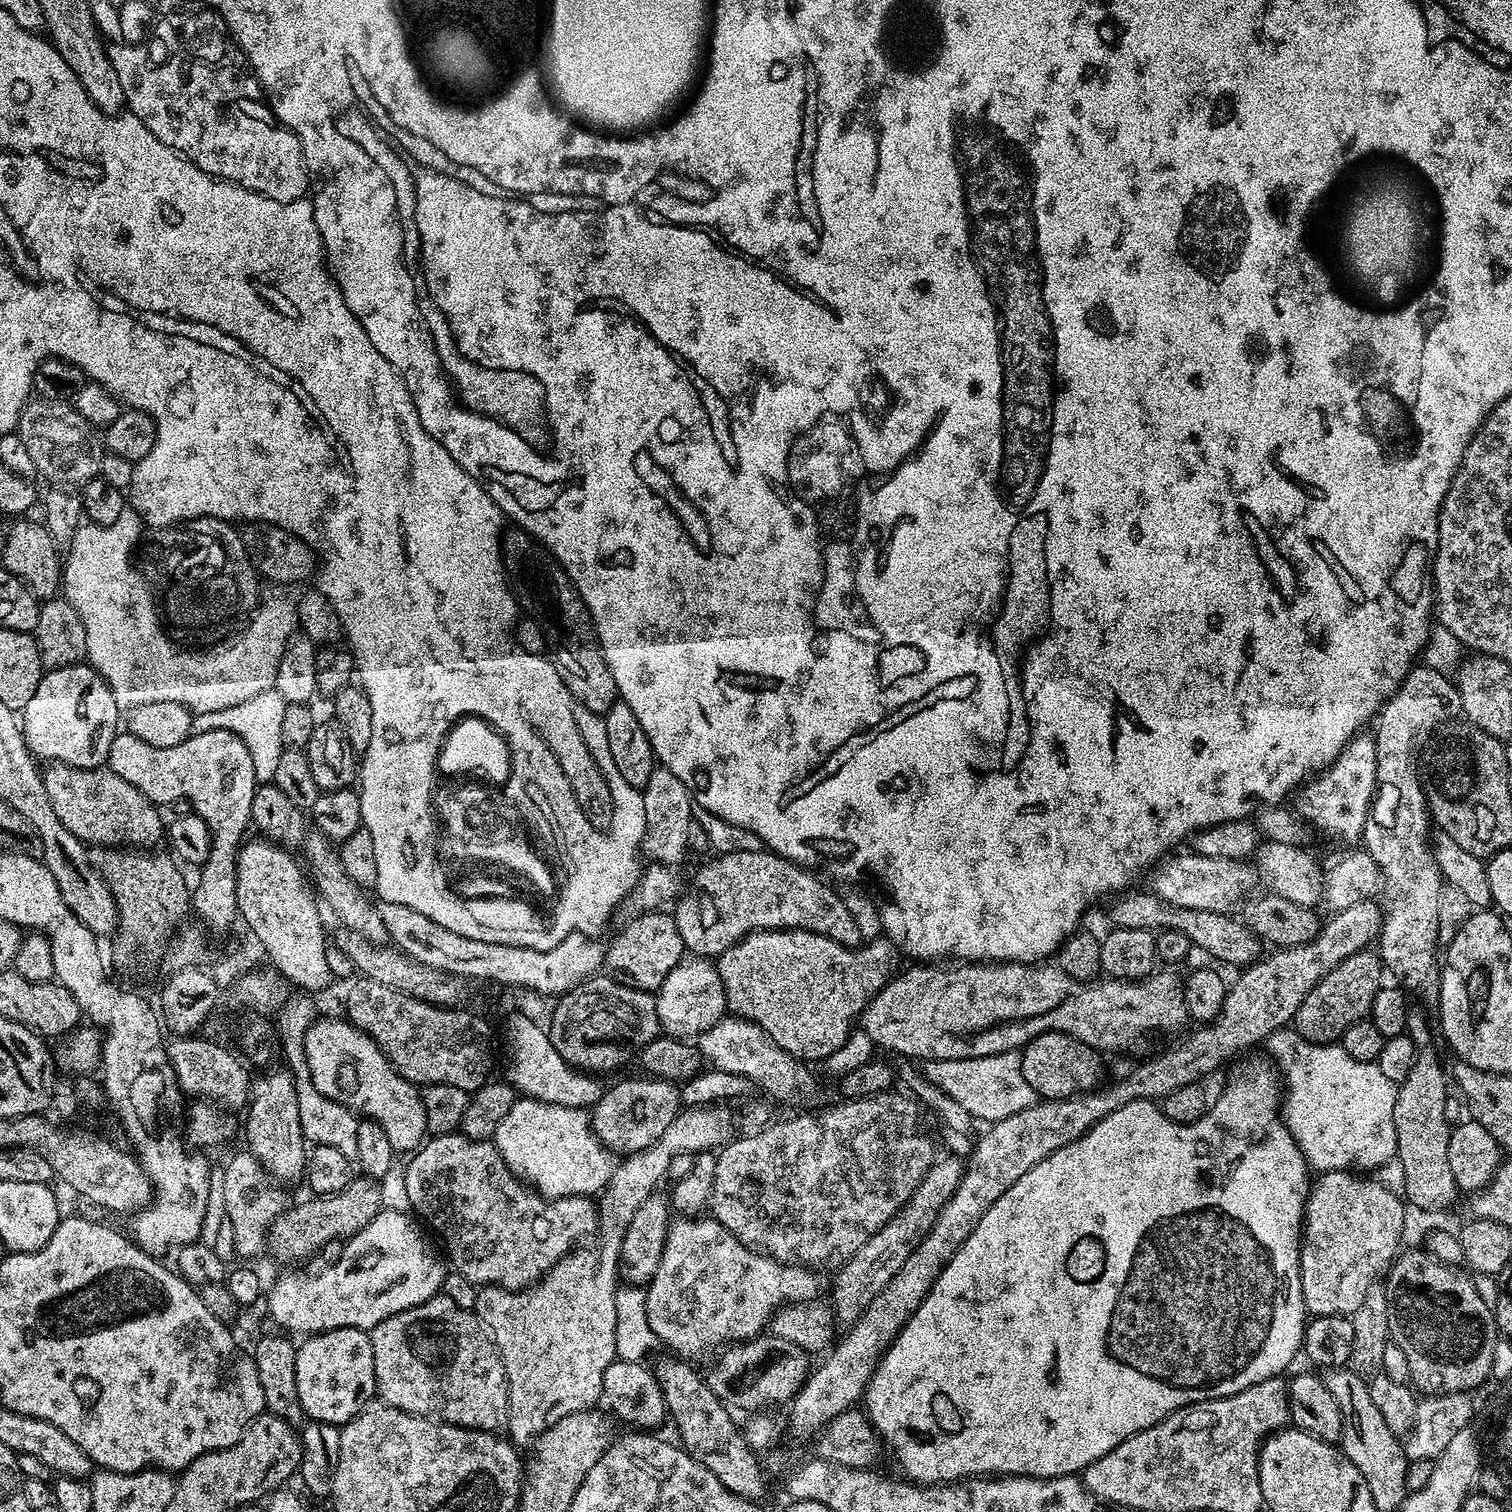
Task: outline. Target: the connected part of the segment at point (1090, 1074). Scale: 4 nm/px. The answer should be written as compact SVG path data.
M1044 1032L1040 1036L1035 1036L1020 1052L1020 1065L1026 1082L1034 1089L1037 1097L1045 1100L1068 1100L1071 1096L1079 1096L1082 1090L1095 1089L1101 1083L1100 1075L1104 1072L1100 1059L1102 1056L1097 1049L1069 1036L1063 1036L1060 1032Z

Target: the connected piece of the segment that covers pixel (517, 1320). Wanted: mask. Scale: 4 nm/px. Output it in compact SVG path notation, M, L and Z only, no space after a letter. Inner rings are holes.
M573 1250L562 1257L535 1286L523 1290L484 1286L476 1294L474 1311L500 1351L508 1375L506 1432L520 1446L535 1441L541 1432L554 1426L554 1422L591 1409L604 1390L603 1372L617 1359L612 1276L600 1272L600 1260L594 1253L580 1251Z

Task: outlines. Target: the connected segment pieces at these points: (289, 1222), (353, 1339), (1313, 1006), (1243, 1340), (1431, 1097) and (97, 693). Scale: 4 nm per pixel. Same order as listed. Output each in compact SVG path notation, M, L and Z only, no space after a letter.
M363 1174L353 1175L346 1190L338 1190L338 1194L313 1195L311 1199L301 1204L293 1203L270 1226L268 1248L274 1255L285 1256L288 1260L304 1260L335 1240L344 1242L348 1237L358 1234L383 1209L381 1181Z
M335 1328L301 1340L304 1341L299 1341L296 1349L296 1365L298 1402L302 1402L305 1417L337 1426L349 1424L377 1395L371 1335L362 1328Z
M1372 950L1353 954L1328 973L1306 994L1298 1006L1294 1030L1311 1044L1336 1044L1354 1022L1365 1019L1372 1011L1374 995L1382 987L1383 963Z
M1248 1064L1245 1068L1236 1068L1224 1093L1215 1097L1214 1103L1208 1112L1198 1122L1193 1124L1175 1124L1166 1118L1163 1111L1151 1100L1135 1100L1122 1110L1114 1110L1102 1122L1098 1122L1082 1138L1062 1146L1054 1154L1047 1156L1042 1162L1038 1162L998 1202L990 1206L987 1216L983 1216L978 1226L966 1238L966 1242L952 1256L952 1261L946 1264L940 1277L934 1282L934 1286L928 1291L928 1296L920 1303L918 1310L905 1322L904 1328L896 1335L888 1351L880 1357L876 1366L876 1372L872 1375L872 1381L868 1384L868 1390L862 1397L863 1407L868 1413L868 1419L872 1421L881 1441L892 1447L896 1455L896 1464L901 1468L903 1475L909 1481L918 1484L942 1484L945 1482L960 1482L965 1478L987 1477L989 1474L1007 1474L1009 1476L1035 1476L1038 1480L1052 1480L1055 1476L1070 1476L1083 1473L1098 1458L1102 1458L1114 1446L1118 1446L1127 1436L1135 1432L1146 1430L1154 1426L1159 1420L1165 1420L1172 1412L1185 1408L1188 1404L1196 1404L1199 1400L1217 1400L1230 1394L1238 1394L1250 1386L1254 1386L1263 1380L1269 1380L1271 1376L1280 1376L1282 1368L1286 1367L1295 1356L1299 1357L1304 1343L1304 1329L1306 1327L1306 1309L1304 1295L1302 1294L1302 1282L1300 1281L1300 1250L1302 1247L1302 1225L1304 1223L1304 1203L1308 1200L1310 1191L1310 1165L1304 1159L1302 1150L1296 1145L1295 1138L1290 1134L1288 1125L1282 1119L1282 1088L1278 1083L1275 1071L1263 1068L1260 1064Z
M1409 1007L1406 1034L1413 1040L1416 1057L1410 1074L1398 1084L1394 1102L1396 1153L1402 1160L1406 1176L1403 1195L1407 1203L1422 1211L1442 1211L1453 1207L1458 1187L1449 1165L1449 1143L1452 1128L1448 1124L1448 1080L1446 1068L1440 1065L1431 1048L1432 1028L1423 1007Z
M84 662L73 664L70 668L45 671L40 677L38 690L34 690L34 698L30 698L30 702L26 702L22 709L24 741L28 743L28 750L33 757L41 761L48 760L44 762L69 764L75 768L101 767L110 754L110 742L114 742L122 724L122 709L114 694L108 696L110 691L107 682L96 673L96 669Z

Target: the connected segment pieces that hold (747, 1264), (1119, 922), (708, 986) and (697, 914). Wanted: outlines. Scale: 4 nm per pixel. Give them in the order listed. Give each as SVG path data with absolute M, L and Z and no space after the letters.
M711 1218L673 1219L657 1272L646 1284L646 1314L650 1329L661 1345L665 1344L668 1350L684 1358L700 1356L711 1348L719 1349L733 1342L747 1342L769 1327L776 1309L785 1304L812 1302L819 1297L816 1295L820 1292L820 1280L812 1272L815 1271L811 1267L774 1260L743 1244L734 1234L730 1234L730 1230Z
M1126 892L1119 895L1112 903L1114 903L1108 916L1112 920L1112 924L1118 928L1126 929L1146 929L1151 932L1157 932L1161 929L1178 930L1179 933L1185 934L1186 938L1190 938L1192 945L1195 949L1200 949L1212 956L1214 959L1230 964L1232 966L1238 966L1237 968L1247 967L1256 962L1262 952L1261 948L1264 948L1261 939L1255 935L1253 930L1244 925L1241 919L1234 916L1226 915L1220 912L1209 912L1208 910L1193 910L1190 907L1176 906L1174 903L1166 902L1156 896L1155 893L1145 892Z
M688 960L666 976L655 993L657 1016L665 1037L696 1038L723 1019L727 1011L725 990L715 965L708 960Z
M764 848L718 854L712 858L699 868L690 890L681 891L674 904L678 934L682 934L684 947L691 955L716 958L749 932L776 928L822 933L844 948L857 948L863 943L843 897L818 880L809 869Z

